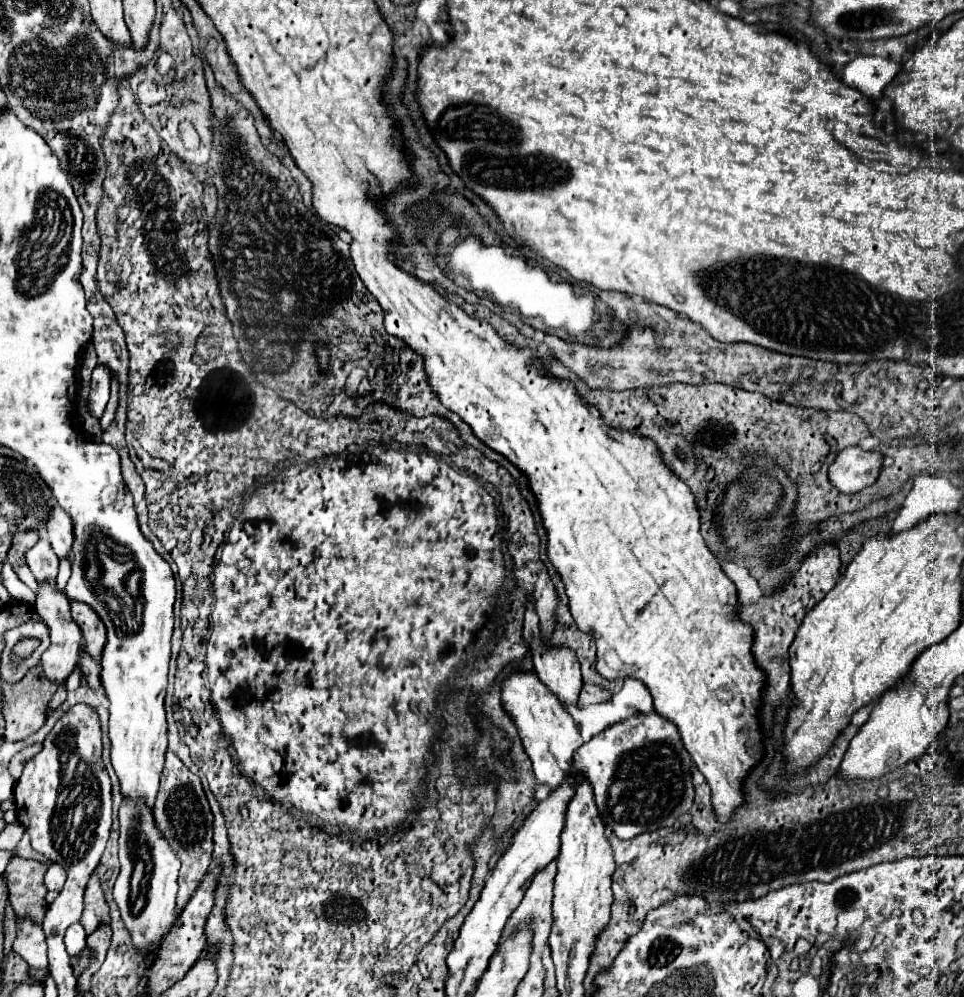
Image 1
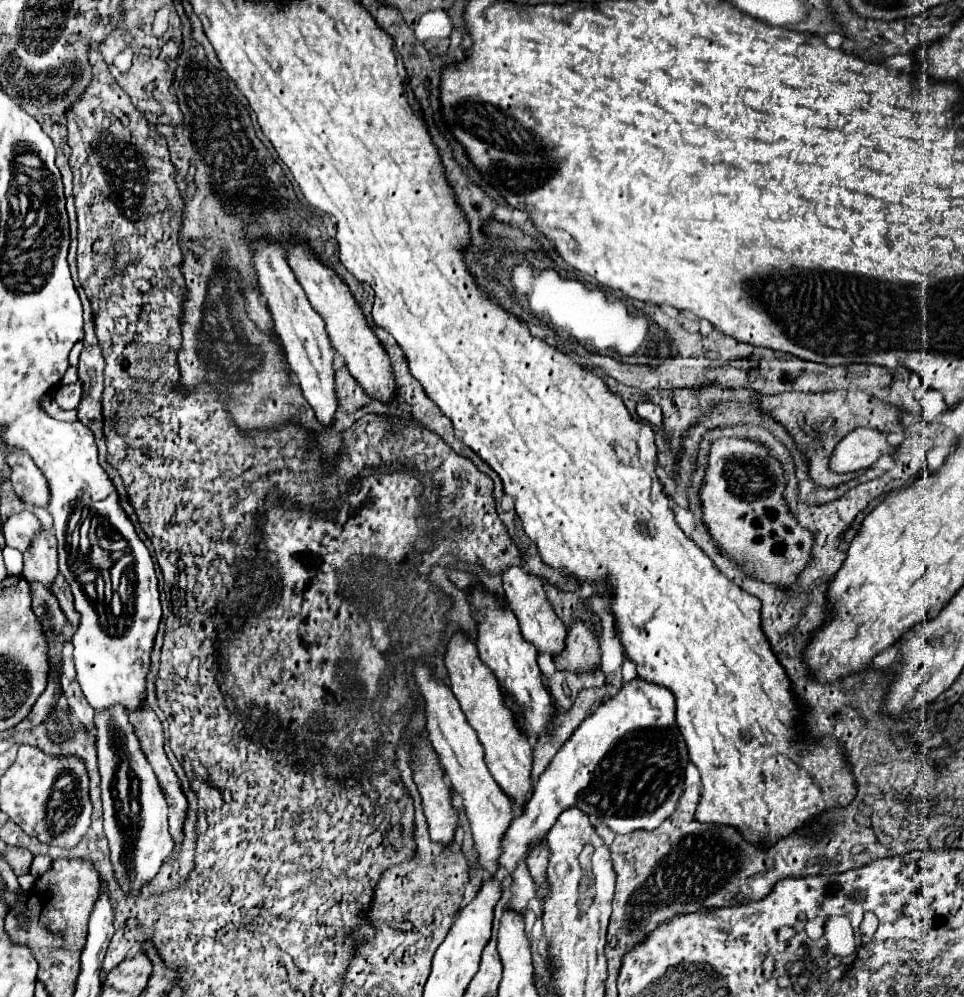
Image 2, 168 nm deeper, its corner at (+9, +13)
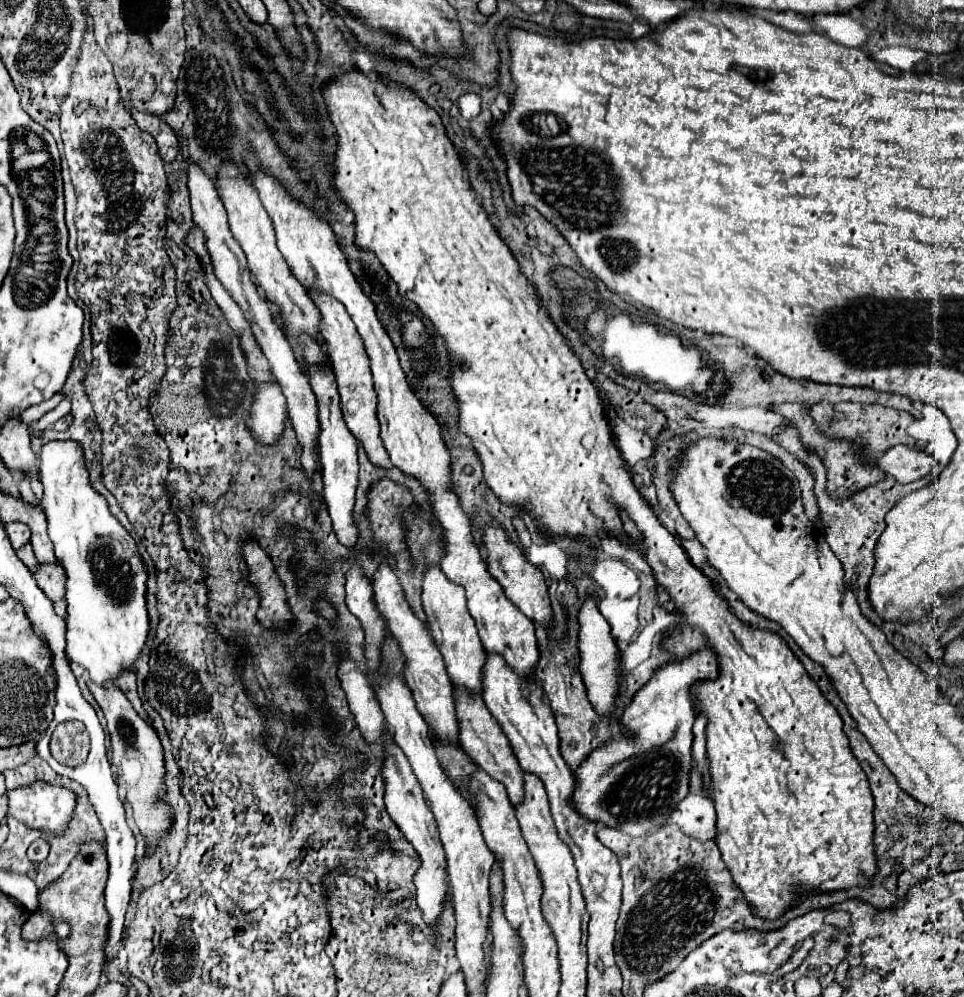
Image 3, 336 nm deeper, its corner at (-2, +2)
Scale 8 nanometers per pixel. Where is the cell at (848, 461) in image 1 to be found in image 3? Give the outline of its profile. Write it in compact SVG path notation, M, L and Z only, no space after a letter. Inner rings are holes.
M895 445L875 461L885 475L895 477L899 483L911 483L925 477L935 463L933 455L907 445Z

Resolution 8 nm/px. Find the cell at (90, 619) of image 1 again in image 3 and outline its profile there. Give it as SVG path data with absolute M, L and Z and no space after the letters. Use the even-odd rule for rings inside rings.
M39 565L37 583L53 603L63 603L65 607L65 569L57 565Z

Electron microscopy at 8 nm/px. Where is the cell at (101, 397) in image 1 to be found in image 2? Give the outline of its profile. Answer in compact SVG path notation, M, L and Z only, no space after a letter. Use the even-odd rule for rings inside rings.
M76 382L76 384L70 384L70 386L60 386L56 390L56 396L54 398L56 398L56 404L62 410L74 410L80 396L82 396L82 384Z

